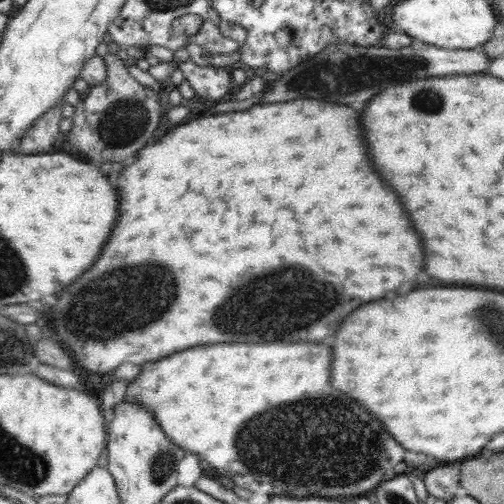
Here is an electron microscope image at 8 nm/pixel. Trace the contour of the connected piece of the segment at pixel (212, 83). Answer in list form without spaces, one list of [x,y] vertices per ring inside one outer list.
[[[189,59],[177,62],[177,67],[183,72],[189,87],[206,101],[219,101],[230,96],[234,90],[232,80],[223,67],[202,67]]]

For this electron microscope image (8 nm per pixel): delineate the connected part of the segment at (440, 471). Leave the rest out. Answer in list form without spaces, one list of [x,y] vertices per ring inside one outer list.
[[[451,466],[425,470],[422,482],[429,496],[446,502],[463,493],[461,485],[459,485],[457,468],[451,468]]]

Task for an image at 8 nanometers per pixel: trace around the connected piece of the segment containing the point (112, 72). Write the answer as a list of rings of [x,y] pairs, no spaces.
[[[110,48],[104,59],[109,67],[108,82],[91,87],[89,95],[75,106],[71,117],[73,126],[66,134],[69,144],[87,156],[85,162],[96,165],[102,160],[123,162],[131,152],[139,152],[155,137],[155,130],[165,124],[166,111],[159,102],[157,92],[135,80],[123,60],[117,56],[116,50]]]

